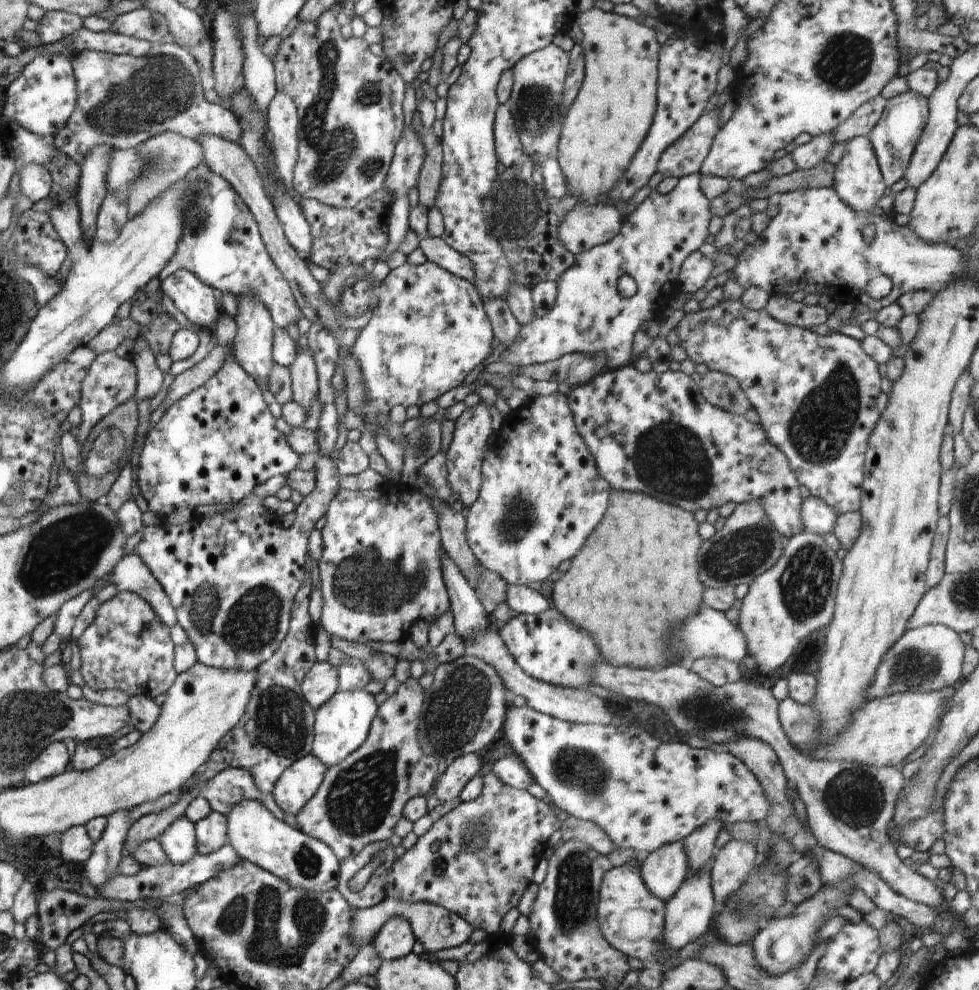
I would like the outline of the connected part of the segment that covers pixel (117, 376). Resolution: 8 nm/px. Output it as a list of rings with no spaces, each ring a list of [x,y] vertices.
[[[114,351],[98,354],[98,358],[91,364],[86,378],[82,384],[82,396],[80,410],[82,410],[82,422],[78,426],[78,436],[75,438],[80,448],[86,442],[95,424],[100,422],[109,412],[112,412],[120,403],[126,403],[128,398],[134,398],[137,387],[137,368],[128,358],[120,358]]]

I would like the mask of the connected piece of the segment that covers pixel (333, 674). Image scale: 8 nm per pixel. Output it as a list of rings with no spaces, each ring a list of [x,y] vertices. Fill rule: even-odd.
[[[316,661],[302,682],[302,691],[308,704],[319,709],[339,691],[339,669],[328,661]]]

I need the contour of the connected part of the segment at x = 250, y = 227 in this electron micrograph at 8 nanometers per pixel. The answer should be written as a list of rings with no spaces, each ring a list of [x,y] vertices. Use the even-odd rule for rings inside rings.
[[[204,162],[188,172],[187,181],[191,184],[193,198],[183,212],[181,244],[160,271],[159,279],[163,281],[176,270],[186,269],[220,294],[254,295],[268,309],[278,328],[296,325],[303,313],[296,304],[294,290],[267,251],[259,223],[243,198],[232,184]]]

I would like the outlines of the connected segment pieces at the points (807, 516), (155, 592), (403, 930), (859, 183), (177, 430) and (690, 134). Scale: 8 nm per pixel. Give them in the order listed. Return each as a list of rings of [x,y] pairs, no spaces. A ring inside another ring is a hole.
[[[810,495],[801,504],[803,530],[822,535],[833,532],[837,514],[818,497]]]
[[[137,554],[124,555],[112,572],[112,576],[108,575],[107,579],[100,579],[96,586],[104,582],[115,584],[118,593],[126,591],[139,594],[150,602],[159,619],[168,627],[178,623],[176,608],[172,606],[169,596],[158,582],[158,578]]]
[[[401,916],[389,918],[374,935],[374,948],[384,961],[403,959],[410,955],[416,942],[410,922]]]
[[[868,136],[854,137],[847,141],[842,159],[835,165],[832,188],[852,210],[867,212],[883,196],[885,185],[876,155]]]
[[[225,315],[212,333],[216,344],[223,346],[226,356],[220,370],[204,386],[172,405],[148,432],[139,458],[139,489],[149,511],[163,520],[174,510],[187,506],[195,510],[204,504],[231,504],[251,494],[254,486],[276,474],[290,472],[298,466],[300,454],[294,452],[284,434],[276,429],[275,419],[262,398],[256,380],[233,359],[231,353],[237,324]]]
[[[716,108],[700,118],[675,143],[669,144],[657,162],[656,170],[664,177],[682,178],[699,173],[720,128]]]

